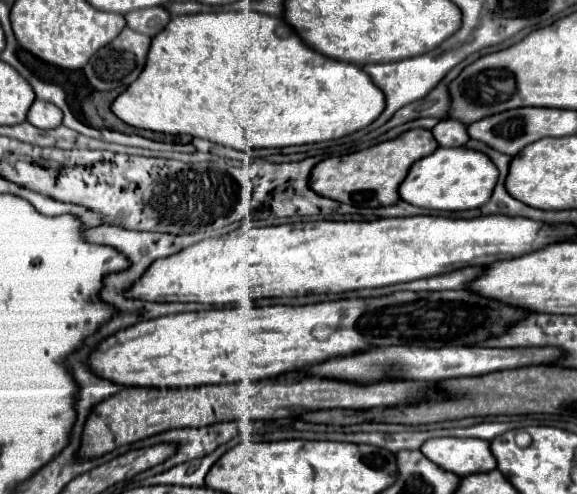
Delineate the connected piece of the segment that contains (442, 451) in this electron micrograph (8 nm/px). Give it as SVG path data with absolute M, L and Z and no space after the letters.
M438 437L438 439L428 439L420 447L420 451L432 463L460 477L496 469L496 459L492 457L490 443L484 439Z

